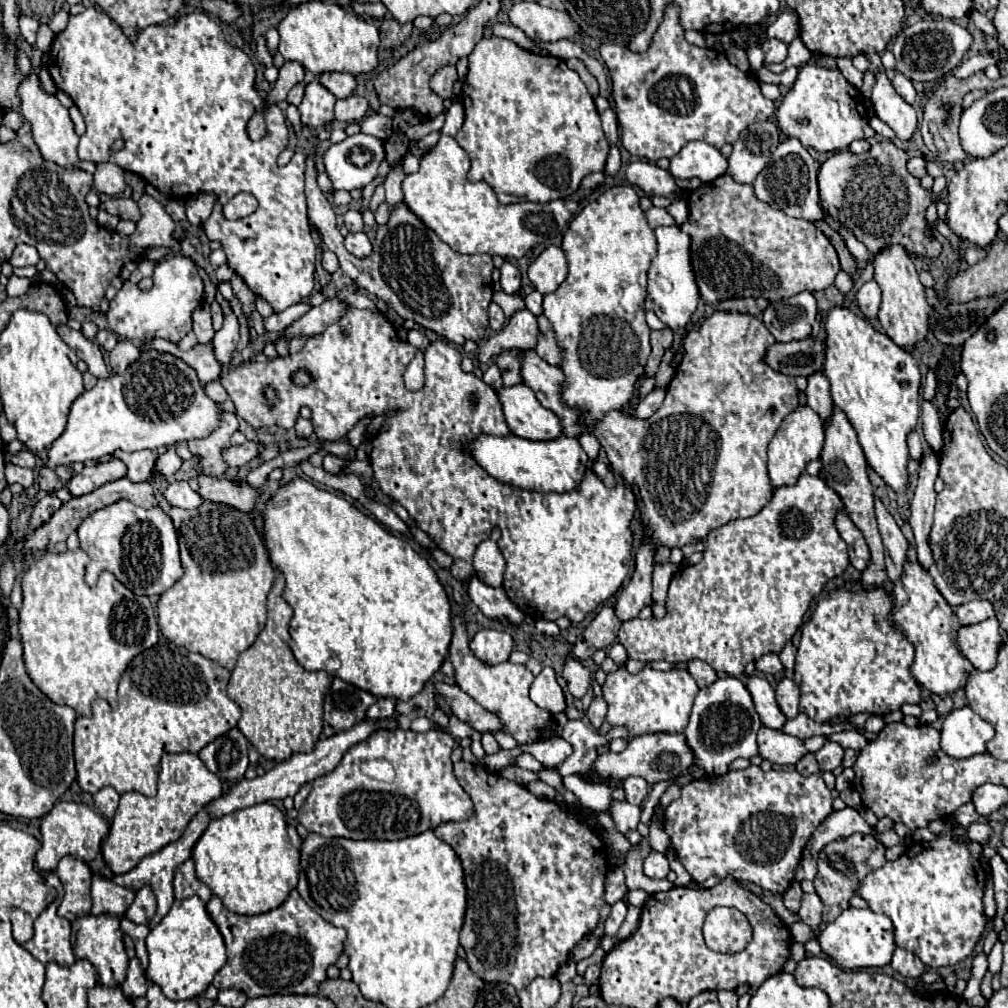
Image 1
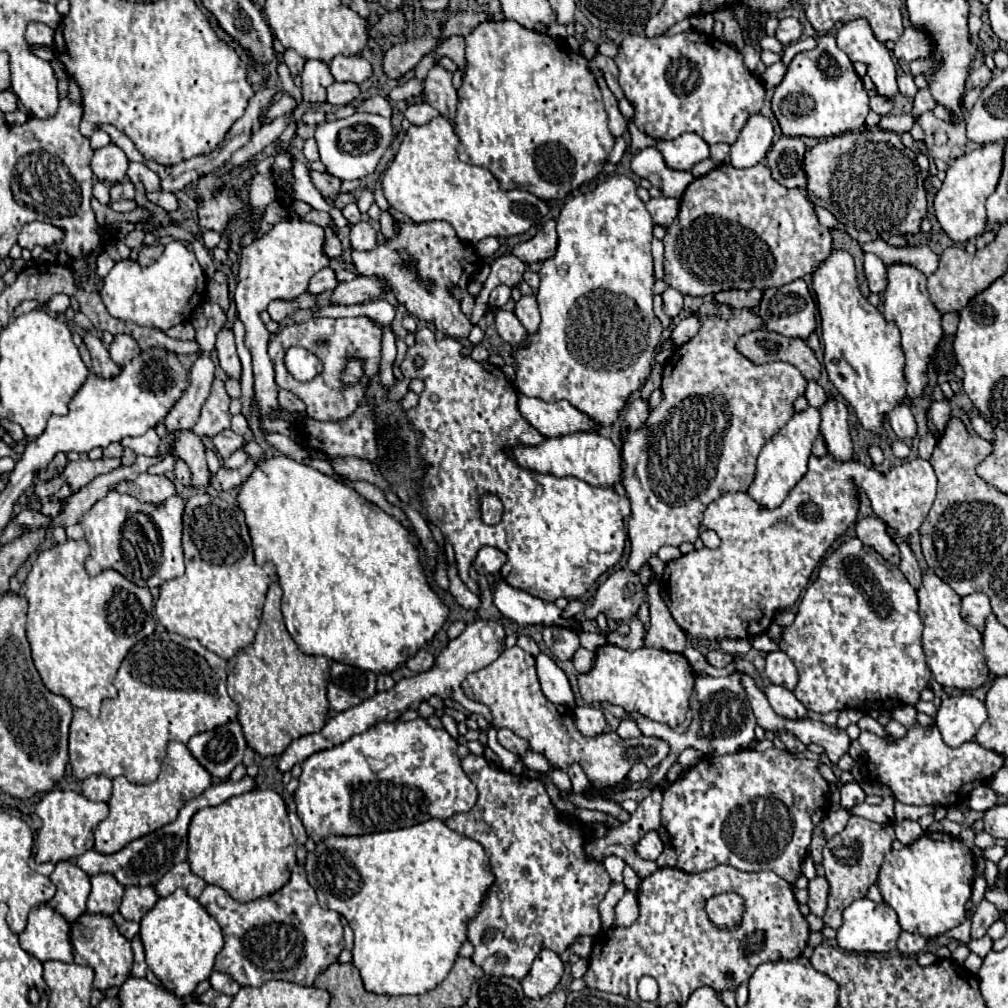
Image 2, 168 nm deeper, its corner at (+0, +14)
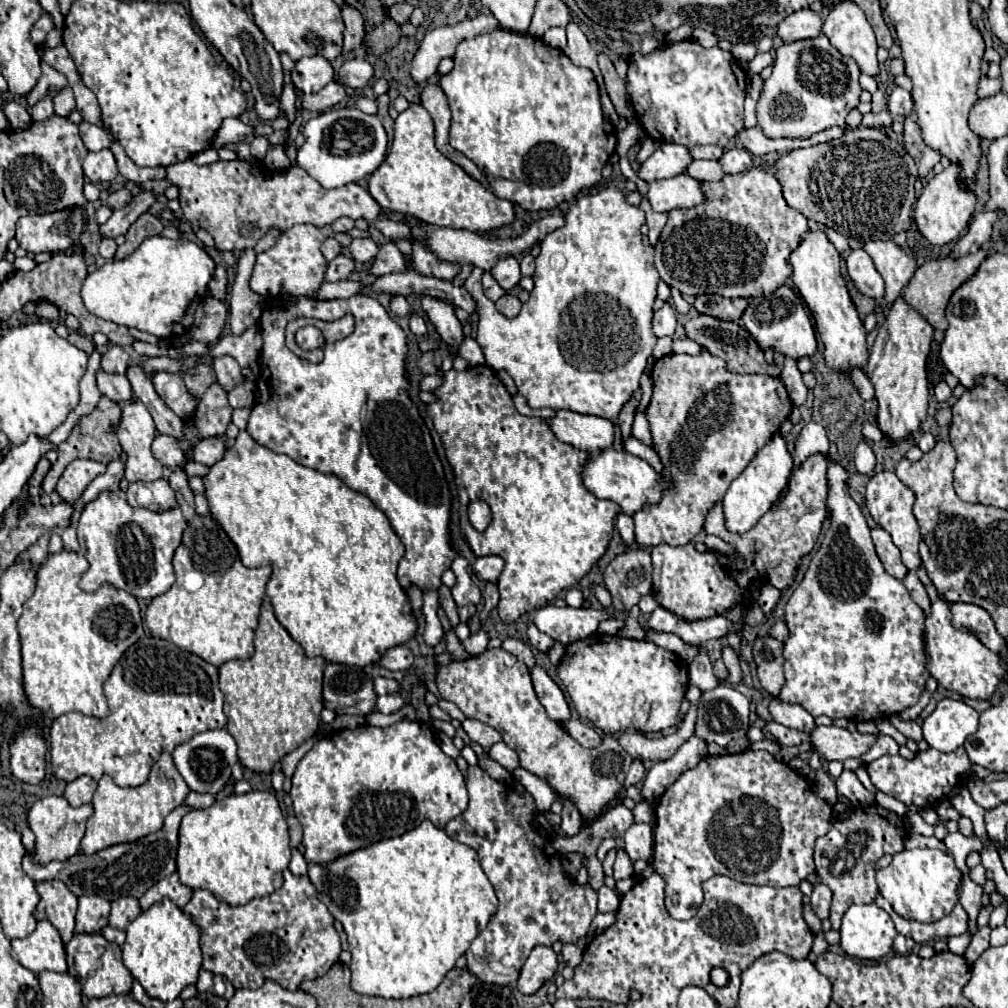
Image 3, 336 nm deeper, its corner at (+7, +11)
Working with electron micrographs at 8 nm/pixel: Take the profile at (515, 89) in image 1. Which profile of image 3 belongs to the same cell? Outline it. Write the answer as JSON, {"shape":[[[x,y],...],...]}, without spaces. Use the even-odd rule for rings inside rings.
{"shape":[[[496,29],[492,33],[484,33],[484,35],[460,41],[458,47],[456,47],[456,53],[454,53],[454,69],[450,73],[442,75],[438,85],[444,91],[444,95],[450,103],[450,111],[452,111],[450,145],[454,149],[462,151],[470,161],[474,161],[480,167],[480,171],[484,171],[484,175],[488,179],[488,185],[490,185],[490,189],[496,197],[512,201],[512,203],[520,205],[526,211],[542,211],[542,209],[550,211],[550,209],[558,207],[564,201],[574,201],[576,195],[582,189],[590,189],[602,179],[600,171],[608,163],[610,155],[616,149],[616,129],[608,127],[608,119],[602,113],[600,93],[598,93],[594,73],[586,67],[574,65],[560,49],[554,49],[554,47],[546,45],[542,39],[536,39],[532,35],[522,35],[522,33],[514,33],[514,31],[506,31],[506,29]]]}

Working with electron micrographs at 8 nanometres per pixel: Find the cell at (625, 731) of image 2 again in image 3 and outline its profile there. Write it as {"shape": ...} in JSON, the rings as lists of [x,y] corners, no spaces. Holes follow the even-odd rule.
{"shape":[[[690,685],[686,691],[686,699],[690,701],[690,711],[686,713],[680,729],[672,735],[644,735],[640,731],[624,731],[618,735],[620,745],[626,749],[628,755],[638,757],[638,759],[650,759],[650,761],[664,761],[670,759],[678,747],[694,733],[694,723],[696,723],[696,705],[700,699],[700,689]]]}

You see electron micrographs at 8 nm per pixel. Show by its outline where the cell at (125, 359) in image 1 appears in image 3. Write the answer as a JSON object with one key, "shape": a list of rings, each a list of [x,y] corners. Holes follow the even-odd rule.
{"shape":[[[112,345],[104,355],[102,355],[102,369],[106,373],[126,373],[128,369],[128,355],[122,351],[122,347]]]}

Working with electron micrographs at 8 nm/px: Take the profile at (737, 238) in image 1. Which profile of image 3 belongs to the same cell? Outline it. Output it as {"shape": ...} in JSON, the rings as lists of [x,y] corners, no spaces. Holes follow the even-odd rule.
{"shape":[[[752,167],[738,175],[724,175],[718,183],[706,183],[708,203],[692,211],[672,211],[654,247],[654,265],[660,279],[670,287],[676,287],[682,295],[716,293],[722,297],[758,297],[774,293],[792,275],[788,255],[796,249],[800,235],[808,231],[810,223],[798,211],[792,211],[784,203],[778,179],[766,169]]]}

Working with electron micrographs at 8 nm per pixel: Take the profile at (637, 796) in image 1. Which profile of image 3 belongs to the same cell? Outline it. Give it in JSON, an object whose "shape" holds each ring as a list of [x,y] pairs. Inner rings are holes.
{"shape":[[[634,759],[634,763],[630,765],[630,771],[628,771],[628,775],[626,775],[626,787],[636,785],[636,783],[640,783],[642,779],[644,779],[644,765],[642,765],[640,759]]]}

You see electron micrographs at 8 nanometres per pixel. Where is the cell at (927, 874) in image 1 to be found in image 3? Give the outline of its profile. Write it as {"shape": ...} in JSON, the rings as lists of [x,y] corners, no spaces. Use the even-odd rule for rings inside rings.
{"shape":[[[906,849],[896,853],[888,867],[876,873],[876,881],[882,897],[904,919],[916,919],[920,923],[932,923],[946,917],[958,903],[958,887],[962,873],[954,865],[952,855],[940,849]]]}

